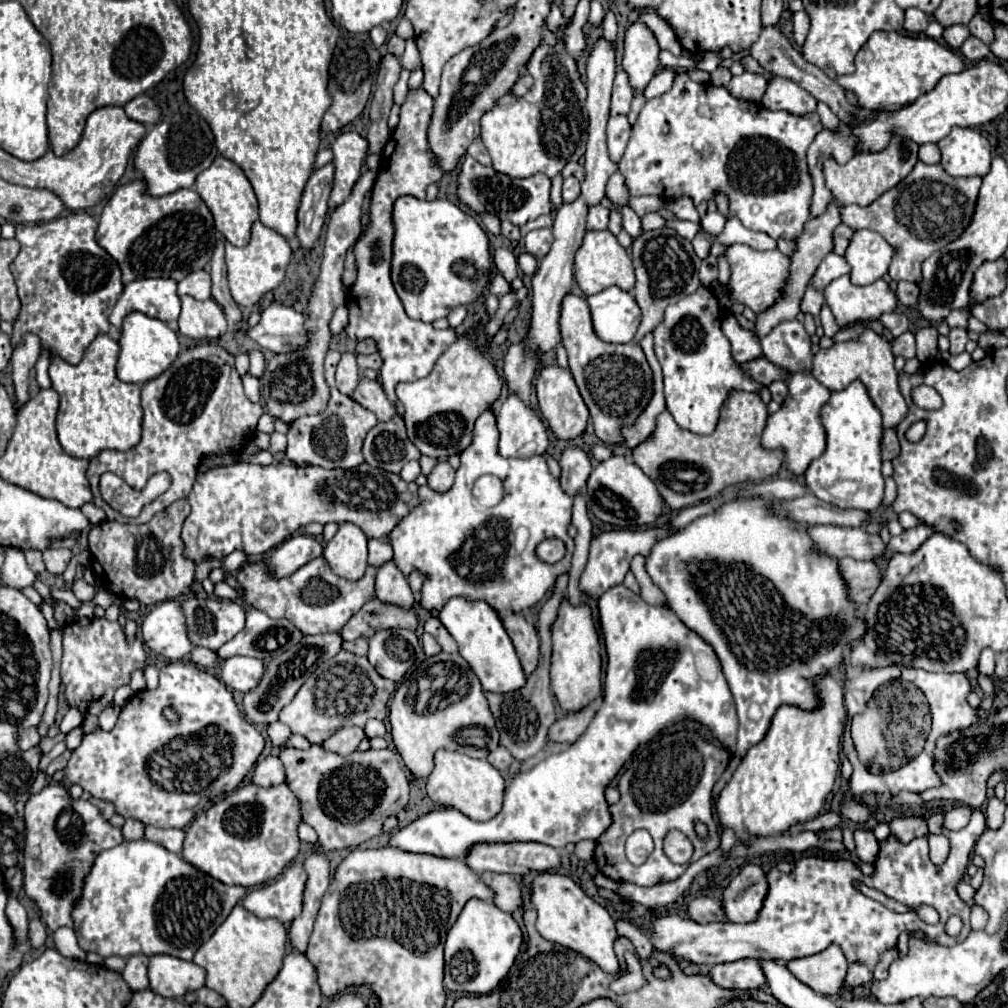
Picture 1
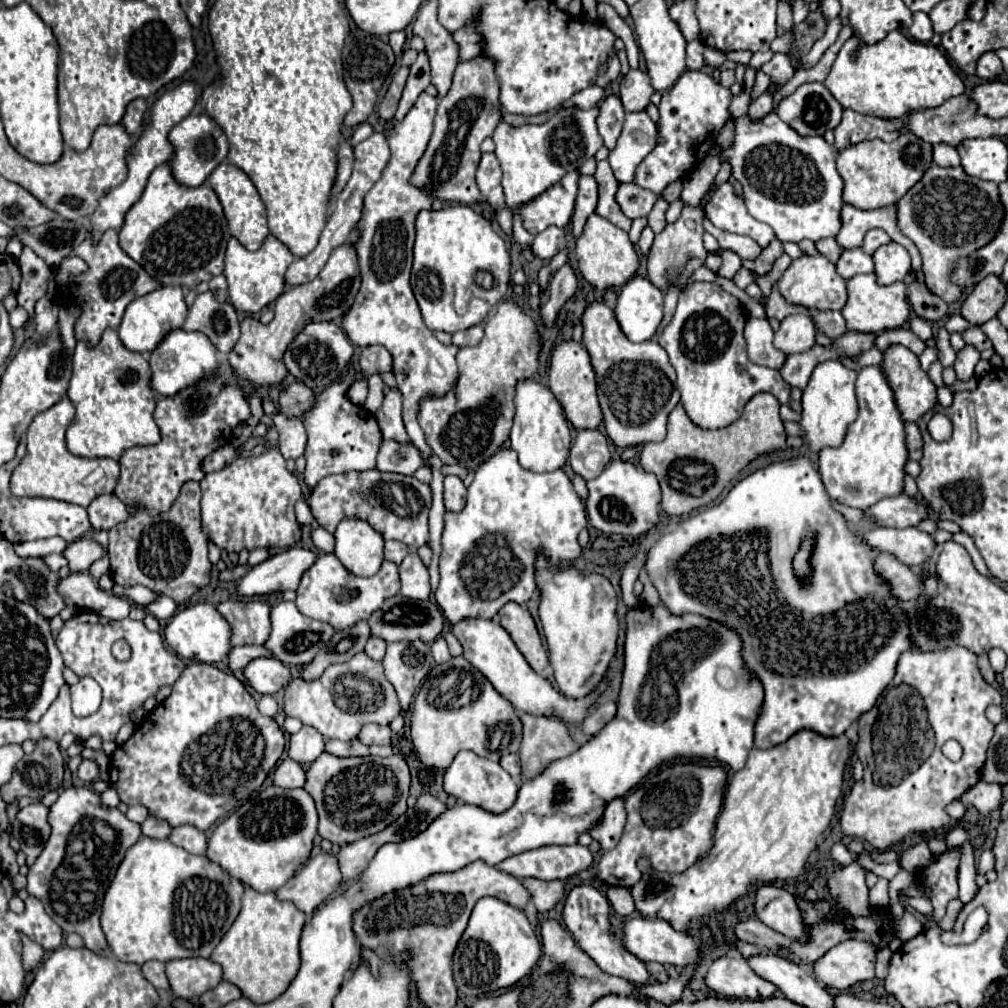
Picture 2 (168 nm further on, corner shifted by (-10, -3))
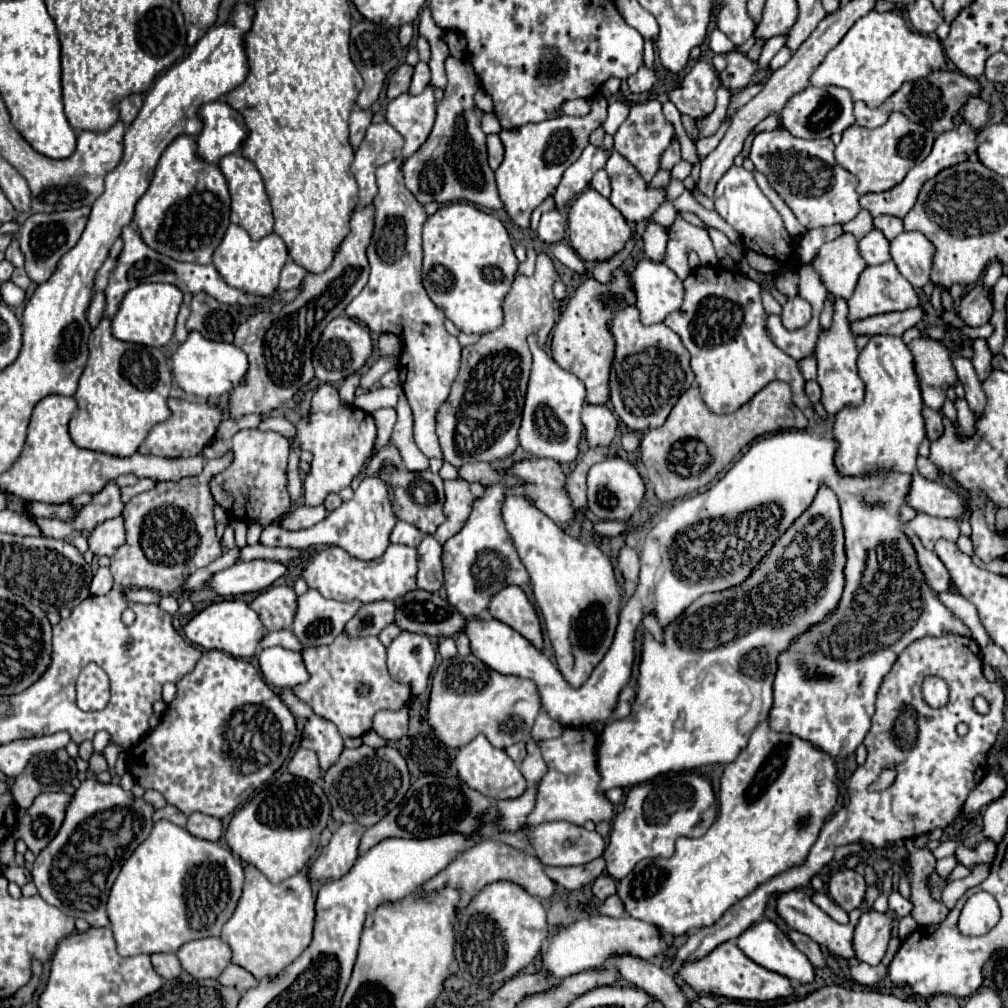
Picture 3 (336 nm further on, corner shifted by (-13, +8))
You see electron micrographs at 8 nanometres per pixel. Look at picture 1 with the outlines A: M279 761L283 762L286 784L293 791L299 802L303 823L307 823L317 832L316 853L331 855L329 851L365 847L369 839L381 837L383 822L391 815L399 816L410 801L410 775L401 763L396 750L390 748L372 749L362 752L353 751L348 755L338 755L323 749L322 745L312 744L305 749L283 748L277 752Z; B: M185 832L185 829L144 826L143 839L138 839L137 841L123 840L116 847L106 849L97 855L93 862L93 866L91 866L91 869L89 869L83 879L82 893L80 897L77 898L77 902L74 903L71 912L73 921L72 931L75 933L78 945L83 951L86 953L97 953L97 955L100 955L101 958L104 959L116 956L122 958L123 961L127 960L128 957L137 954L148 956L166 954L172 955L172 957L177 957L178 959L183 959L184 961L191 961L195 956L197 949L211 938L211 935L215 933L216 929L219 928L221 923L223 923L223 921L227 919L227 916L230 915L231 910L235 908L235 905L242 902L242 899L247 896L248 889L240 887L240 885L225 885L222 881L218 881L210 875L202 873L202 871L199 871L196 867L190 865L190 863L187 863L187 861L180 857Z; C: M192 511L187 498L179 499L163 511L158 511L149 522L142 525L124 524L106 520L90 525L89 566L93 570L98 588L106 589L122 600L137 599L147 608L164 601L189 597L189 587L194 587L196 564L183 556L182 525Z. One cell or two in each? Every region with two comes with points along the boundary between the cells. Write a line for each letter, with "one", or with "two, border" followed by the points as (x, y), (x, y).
A: one
B: two, border (143, 838), (152, 842), (158, 842), (168, 850), (179, 854)
C: one

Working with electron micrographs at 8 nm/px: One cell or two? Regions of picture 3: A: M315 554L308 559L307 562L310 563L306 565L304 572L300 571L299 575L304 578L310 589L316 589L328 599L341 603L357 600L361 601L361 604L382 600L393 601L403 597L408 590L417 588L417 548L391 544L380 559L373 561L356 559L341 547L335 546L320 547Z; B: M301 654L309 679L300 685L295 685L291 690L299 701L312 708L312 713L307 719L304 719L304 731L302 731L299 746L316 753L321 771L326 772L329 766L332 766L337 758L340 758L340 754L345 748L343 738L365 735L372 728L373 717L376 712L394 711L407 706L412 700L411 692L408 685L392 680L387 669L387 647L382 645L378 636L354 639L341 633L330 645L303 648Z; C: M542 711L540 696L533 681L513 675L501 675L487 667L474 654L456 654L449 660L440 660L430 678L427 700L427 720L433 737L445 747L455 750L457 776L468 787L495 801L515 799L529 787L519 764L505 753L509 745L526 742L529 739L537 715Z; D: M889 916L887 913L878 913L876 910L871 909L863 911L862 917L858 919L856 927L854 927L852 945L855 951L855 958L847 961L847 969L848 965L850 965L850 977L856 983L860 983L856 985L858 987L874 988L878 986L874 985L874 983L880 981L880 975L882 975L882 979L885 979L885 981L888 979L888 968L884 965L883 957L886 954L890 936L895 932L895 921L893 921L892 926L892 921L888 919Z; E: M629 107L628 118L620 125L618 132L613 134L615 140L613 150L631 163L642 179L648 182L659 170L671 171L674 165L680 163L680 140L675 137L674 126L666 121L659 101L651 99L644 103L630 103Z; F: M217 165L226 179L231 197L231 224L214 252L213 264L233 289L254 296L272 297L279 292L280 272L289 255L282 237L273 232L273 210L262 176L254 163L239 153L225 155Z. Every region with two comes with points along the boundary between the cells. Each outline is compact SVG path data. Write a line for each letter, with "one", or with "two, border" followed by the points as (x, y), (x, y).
A: one
B: two, border (312, 712), (329, 720), (343, 737)
C: two, border (455, 750), (480, 733), (493, 746), (504, 750)
D: two, border (855, 958), (873, 965), (880, 961), (882, 962)
E: two, border (674, 136), (658, 157), (659, 169)
F: two, border (231, 224), (239, 224), (254, 240), (258, 240), (269, 232), (273, 232)

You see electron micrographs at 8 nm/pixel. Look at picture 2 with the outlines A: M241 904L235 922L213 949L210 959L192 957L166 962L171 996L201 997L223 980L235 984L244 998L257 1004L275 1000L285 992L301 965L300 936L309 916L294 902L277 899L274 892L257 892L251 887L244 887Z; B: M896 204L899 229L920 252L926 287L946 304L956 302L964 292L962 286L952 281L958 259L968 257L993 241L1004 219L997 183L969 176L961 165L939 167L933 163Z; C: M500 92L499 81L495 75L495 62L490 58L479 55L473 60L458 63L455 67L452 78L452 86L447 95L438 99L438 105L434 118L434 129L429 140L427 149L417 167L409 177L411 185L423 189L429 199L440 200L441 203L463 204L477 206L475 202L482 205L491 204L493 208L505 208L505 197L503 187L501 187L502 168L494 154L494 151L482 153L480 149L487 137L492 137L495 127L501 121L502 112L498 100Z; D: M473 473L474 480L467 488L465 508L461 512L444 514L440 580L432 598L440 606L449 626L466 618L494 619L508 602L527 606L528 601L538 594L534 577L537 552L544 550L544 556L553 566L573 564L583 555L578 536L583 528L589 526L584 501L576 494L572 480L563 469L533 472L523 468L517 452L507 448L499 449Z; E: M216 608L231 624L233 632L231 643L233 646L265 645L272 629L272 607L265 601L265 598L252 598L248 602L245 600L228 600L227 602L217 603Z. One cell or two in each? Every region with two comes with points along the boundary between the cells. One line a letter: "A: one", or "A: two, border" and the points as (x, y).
A: two, border (210, 959), (221, 967), (223, 979)
B: one
C: two, border (482, 153), (475, 171), (475, 182), (485, 203)
D: one
E: one

